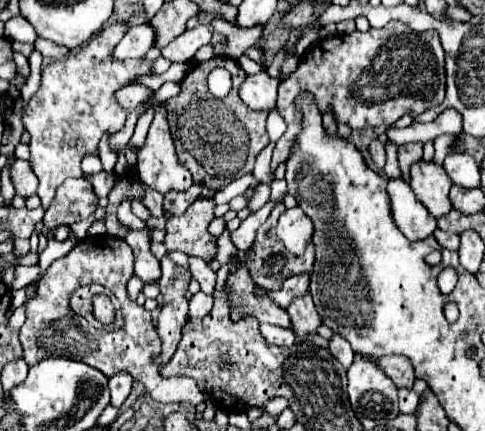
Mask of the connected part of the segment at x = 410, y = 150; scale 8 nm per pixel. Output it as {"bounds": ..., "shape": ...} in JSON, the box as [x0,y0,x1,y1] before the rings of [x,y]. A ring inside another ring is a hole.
{"bounds":[398,143,422,183],"shape":[[[406,143],[398,147],[398,159],[400,159],[400,171],[402,171],[402,179],[406,183],[410,183],[410,165],[414,165],[414,161],[422,159],[422,143]]]}

